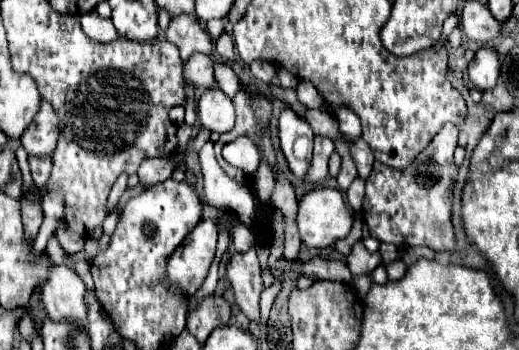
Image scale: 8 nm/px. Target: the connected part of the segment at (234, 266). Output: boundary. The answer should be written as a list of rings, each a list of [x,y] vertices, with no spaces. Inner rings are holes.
[[[252,247],[248,253],[236,253],[230,259],[230,263],[226,263],[226,275],[232,285],[238,307],[246,313],[248,319],[260,321],[258,297],[264,285],[262,285],[256,247]]]

